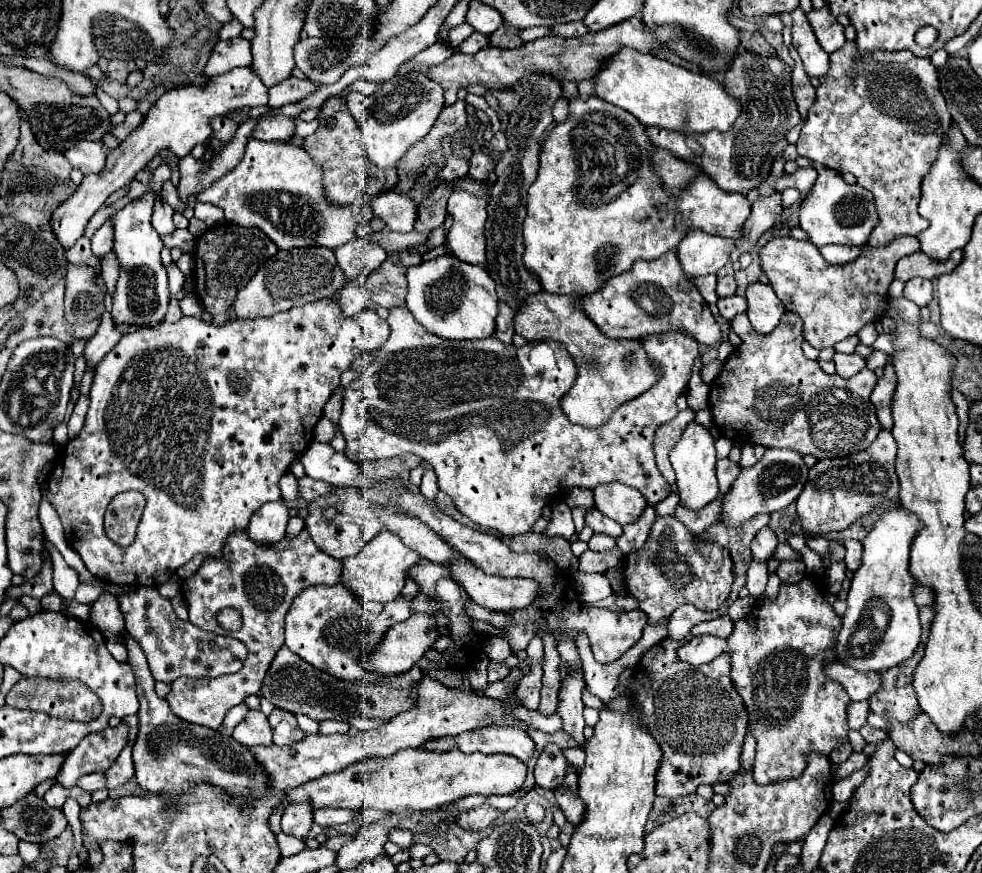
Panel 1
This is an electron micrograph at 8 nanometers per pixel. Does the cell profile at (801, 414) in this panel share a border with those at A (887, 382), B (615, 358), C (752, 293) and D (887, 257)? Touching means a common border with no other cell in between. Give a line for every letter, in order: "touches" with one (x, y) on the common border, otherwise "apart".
A: touches (874, 405)
B: apart
C: touches (763, 333)
D: touches (800, 319)

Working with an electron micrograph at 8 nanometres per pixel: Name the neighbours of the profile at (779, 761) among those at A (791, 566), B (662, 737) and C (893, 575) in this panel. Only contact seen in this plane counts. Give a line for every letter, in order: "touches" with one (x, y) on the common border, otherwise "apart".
A: touches (795, 582)
B: touches (729, 677)
C: touches (837, 639)

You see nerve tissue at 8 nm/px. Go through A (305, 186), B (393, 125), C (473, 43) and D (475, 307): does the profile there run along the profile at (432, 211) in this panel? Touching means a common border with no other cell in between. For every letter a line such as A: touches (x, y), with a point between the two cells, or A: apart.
A: apart
B: apart
C: apart
D: apart

